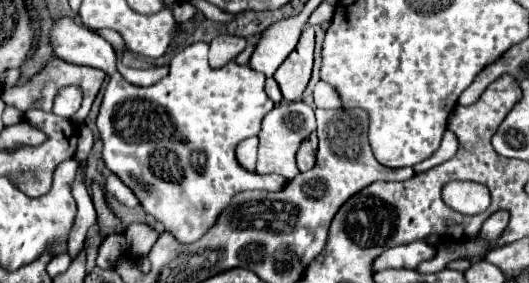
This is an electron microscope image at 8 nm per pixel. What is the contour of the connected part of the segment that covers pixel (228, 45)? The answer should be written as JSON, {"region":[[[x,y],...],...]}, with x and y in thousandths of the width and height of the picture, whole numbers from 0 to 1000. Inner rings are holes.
{"region":[[[416,120],[401,141],[397,155],[397,233],[401,240],[420,240],[427,233],[435,212],[442,212],[465,163],[461,134],[450,127],[435,127],[435,120]]]}

